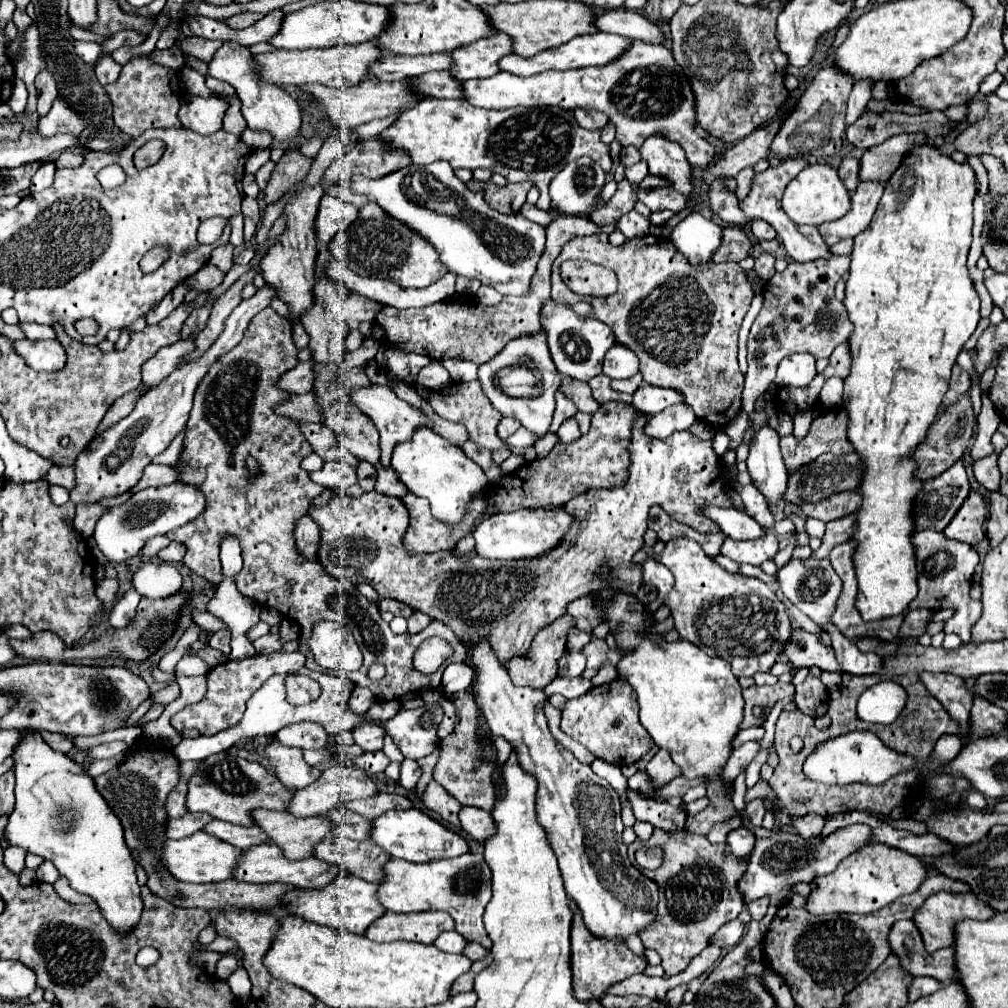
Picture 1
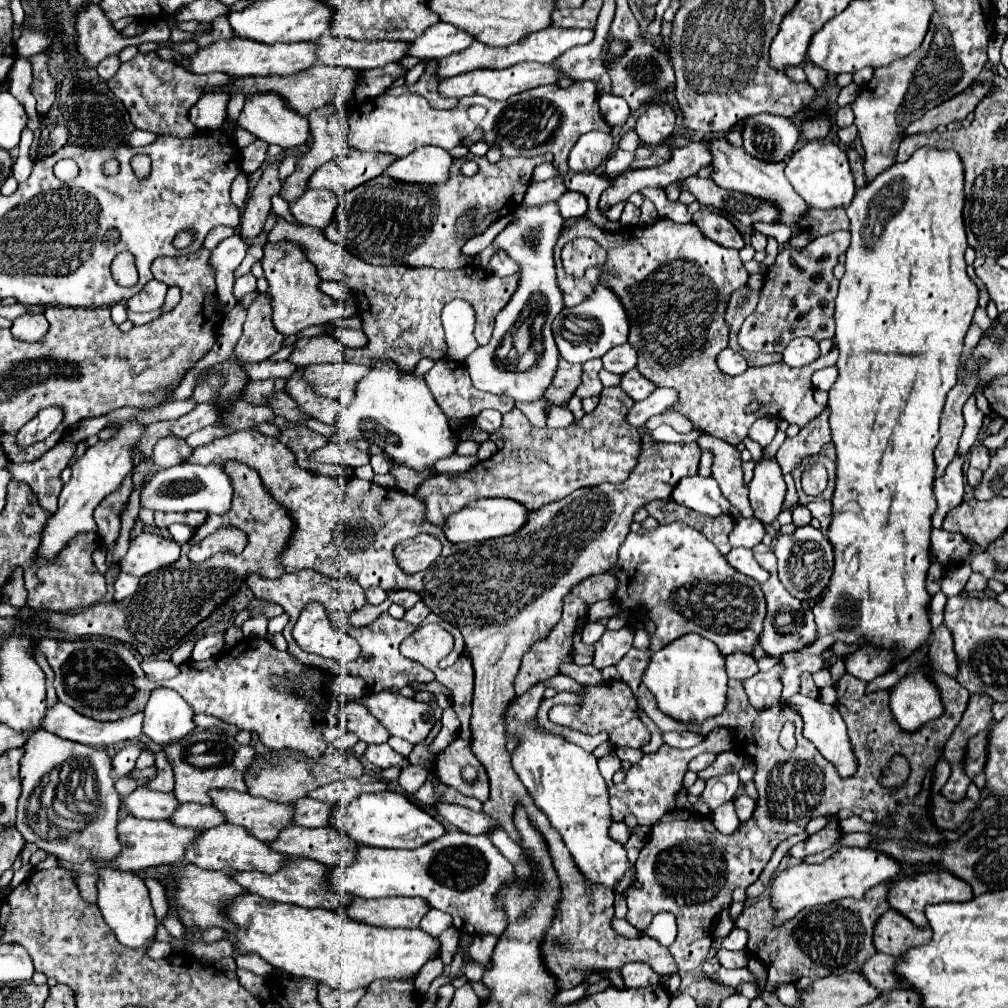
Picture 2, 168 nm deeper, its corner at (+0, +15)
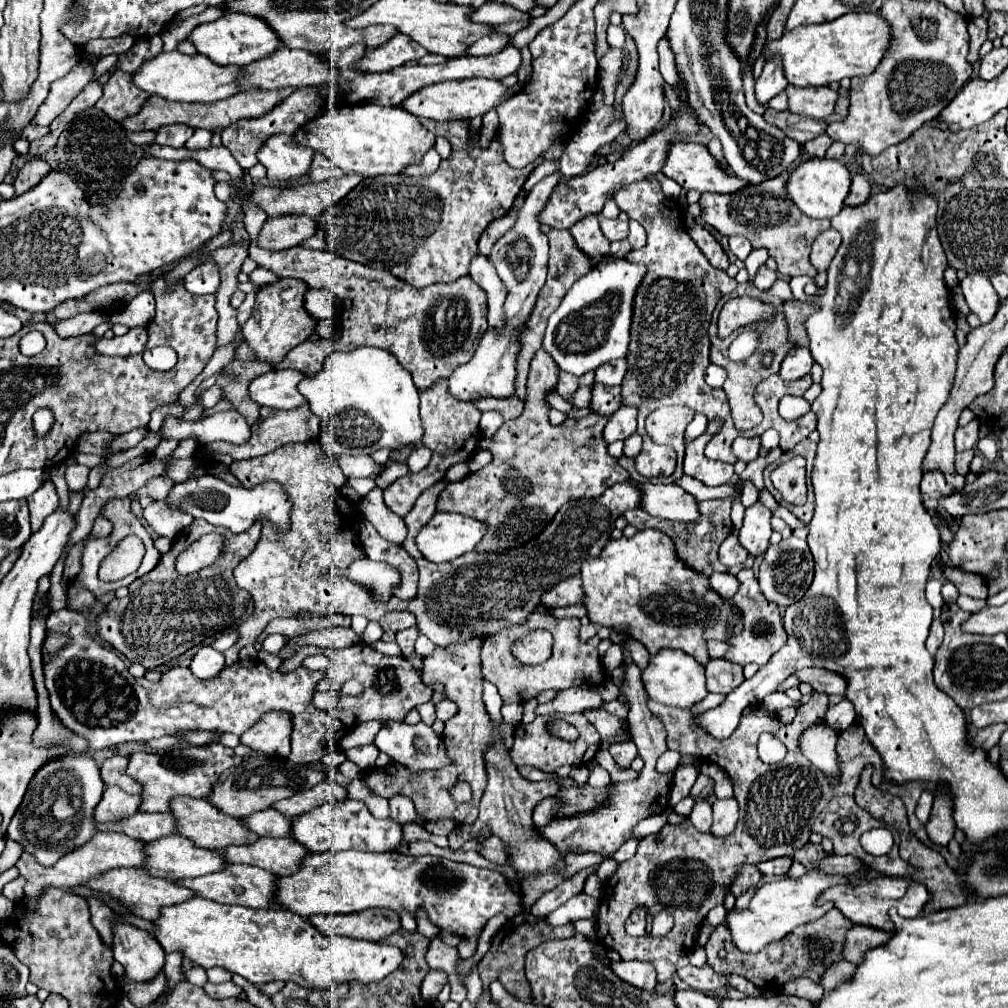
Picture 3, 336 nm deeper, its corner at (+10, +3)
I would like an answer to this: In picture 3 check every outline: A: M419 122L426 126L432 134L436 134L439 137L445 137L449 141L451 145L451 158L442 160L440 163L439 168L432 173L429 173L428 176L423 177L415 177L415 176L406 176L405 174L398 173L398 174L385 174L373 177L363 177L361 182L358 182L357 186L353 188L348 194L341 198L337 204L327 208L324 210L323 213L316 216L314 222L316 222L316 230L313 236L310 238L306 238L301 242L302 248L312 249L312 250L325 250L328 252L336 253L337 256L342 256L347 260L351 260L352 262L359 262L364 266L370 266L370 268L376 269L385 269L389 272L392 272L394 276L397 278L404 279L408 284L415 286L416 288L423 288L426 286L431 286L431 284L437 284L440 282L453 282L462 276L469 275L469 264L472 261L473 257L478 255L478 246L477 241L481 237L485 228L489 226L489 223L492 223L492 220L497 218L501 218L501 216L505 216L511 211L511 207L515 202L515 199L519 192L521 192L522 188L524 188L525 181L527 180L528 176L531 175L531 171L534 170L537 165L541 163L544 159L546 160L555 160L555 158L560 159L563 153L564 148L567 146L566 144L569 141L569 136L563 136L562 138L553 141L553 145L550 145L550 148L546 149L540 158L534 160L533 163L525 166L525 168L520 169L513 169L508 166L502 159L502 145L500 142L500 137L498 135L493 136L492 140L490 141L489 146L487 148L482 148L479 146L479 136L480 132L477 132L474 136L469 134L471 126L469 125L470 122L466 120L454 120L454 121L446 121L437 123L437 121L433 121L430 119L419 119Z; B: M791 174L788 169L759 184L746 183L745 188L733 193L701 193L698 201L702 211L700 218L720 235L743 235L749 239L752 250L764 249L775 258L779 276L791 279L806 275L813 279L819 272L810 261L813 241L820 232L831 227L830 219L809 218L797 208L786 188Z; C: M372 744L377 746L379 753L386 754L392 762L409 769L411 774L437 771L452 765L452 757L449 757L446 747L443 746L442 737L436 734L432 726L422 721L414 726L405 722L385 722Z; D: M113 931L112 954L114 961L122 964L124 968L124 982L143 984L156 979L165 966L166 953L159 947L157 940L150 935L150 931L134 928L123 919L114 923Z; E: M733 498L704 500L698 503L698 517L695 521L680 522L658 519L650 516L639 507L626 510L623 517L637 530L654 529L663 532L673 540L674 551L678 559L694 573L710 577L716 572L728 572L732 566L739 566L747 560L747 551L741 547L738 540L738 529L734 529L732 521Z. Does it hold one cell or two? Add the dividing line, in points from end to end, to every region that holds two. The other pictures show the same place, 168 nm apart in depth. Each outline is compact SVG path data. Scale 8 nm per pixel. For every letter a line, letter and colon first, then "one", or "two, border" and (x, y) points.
A: one
B: one
C: one
D: one
E: two, border (733, 528), (722, 540), (717, 551), (718, 560), (727, 569)

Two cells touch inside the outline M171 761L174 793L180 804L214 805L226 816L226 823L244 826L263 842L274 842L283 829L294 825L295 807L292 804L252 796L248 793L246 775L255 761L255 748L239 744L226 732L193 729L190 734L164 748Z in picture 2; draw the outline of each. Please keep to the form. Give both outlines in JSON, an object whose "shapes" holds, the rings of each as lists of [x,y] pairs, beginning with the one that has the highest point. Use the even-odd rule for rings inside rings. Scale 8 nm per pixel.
{"shapes":[[[[193,729],[178,742],[166,746],[164,752],[174,770],[174,793],[180,804],[213,805],[210,791],[233,789],[248,793],[246,775],[254,764],[255,748],[239,744],[226,732]]],[[[233,789],[210,791],[214,808],[221,810],[226,816],[226,823],[244,826],[251,834],[263,842],[274,842],[279,838],[283,829],[294,825],[295,807],[292,804],[280,804],[279,802],[252,796],[252,794],[238,792]]]]}

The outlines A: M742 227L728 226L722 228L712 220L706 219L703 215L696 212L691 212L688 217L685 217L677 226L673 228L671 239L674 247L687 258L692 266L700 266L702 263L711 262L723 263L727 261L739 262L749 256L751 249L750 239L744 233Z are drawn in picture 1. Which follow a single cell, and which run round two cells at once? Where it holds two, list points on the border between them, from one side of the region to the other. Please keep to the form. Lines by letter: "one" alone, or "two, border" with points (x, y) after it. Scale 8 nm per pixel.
A: two, border (723, 228), (721, 231), (721, 241), (710, 257), (711, 259)

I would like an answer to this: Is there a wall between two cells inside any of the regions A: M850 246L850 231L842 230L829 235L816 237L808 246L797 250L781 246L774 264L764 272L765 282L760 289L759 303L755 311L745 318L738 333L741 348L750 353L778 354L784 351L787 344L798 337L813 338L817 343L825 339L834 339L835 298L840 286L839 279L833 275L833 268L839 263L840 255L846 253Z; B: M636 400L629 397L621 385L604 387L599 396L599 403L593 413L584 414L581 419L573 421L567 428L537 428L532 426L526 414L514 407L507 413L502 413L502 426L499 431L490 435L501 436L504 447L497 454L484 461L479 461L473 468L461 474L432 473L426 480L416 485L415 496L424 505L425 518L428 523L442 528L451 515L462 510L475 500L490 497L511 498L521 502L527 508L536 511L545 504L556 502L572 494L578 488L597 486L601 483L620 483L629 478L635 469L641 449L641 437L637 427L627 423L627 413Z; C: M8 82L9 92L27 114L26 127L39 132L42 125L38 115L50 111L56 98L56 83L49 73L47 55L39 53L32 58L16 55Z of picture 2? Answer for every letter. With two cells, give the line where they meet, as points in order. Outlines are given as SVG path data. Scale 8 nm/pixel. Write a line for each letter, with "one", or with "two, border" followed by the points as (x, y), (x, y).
A: one
B: one
C: two, border (30, 58), (30, 92), (35, 99), (35, 108), (39, 112)

